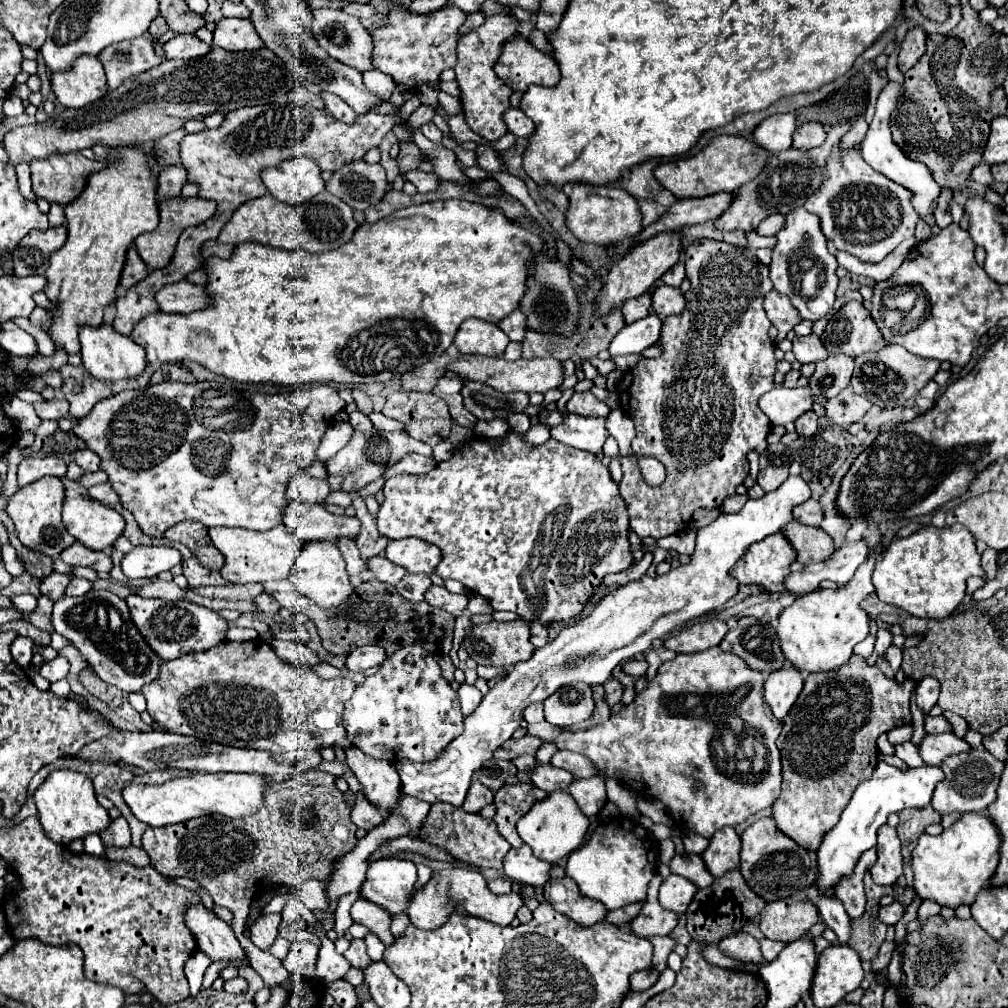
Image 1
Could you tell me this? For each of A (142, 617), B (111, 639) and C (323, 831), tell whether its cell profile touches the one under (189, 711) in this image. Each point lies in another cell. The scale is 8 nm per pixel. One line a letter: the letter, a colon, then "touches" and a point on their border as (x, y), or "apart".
A: touches (208, 648)
B: touches (155, 679)
C: touches (307, 769)

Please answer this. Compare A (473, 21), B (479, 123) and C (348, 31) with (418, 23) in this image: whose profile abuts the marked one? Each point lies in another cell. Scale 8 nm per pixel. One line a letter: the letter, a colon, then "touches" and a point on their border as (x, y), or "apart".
A: touches (462, 24)
B: touches (456, 52)
C: touches (372, 50)

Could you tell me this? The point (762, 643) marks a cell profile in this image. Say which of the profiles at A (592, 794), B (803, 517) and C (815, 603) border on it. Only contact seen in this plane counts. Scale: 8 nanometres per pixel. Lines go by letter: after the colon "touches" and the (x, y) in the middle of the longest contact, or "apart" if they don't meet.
A: apart
B: apart
C: touches (779, 644)

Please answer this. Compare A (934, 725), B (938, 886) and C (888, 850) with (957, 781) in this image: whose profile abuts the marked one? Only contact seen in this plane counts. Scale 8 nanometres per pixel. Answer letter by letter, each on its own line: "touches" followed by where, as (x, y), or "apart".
A: apart
B: touches (968, 811)
C: apart

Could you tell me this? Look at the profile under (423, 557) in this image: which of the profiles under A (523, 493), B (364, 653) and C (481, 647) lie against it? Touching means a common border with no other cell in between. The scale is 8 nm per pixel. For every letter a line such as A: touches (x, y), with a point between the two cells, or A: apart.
A: touches (427, 542)
B: apart
C: apart

